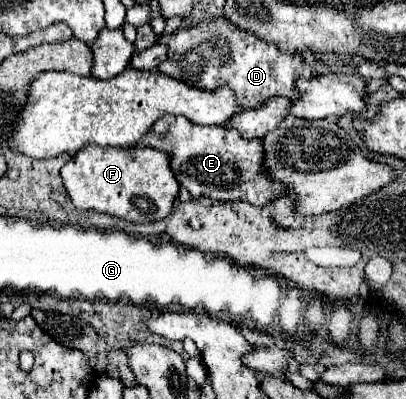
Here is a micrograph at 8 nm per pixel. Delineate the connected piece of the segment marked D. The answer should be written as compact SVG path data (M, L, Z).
M206 16L200 24L182 28L170 36L162 36L158 38L158 42L168 44L170 48L168 60L158 66L158 72L206 90L230 86L236 92L240 106L244 108L262 106L268 98L274 96L296 98L296 80L300 78L300 66L302 78L312 76L312 70L308 64L304 64L302 56L282 54L274 44L264 42L254 34L240 32L238 26L230 24L222 16Z

